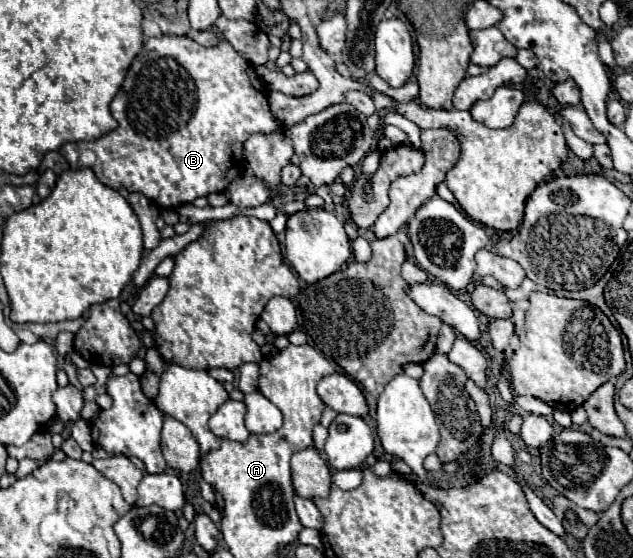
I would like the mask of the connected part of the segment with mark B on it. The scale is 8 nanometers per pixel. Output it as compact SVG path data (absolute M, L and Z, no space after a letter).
M172 35L148 39L142 55L132 61L126 71L124 85L110 103L110 111L112 117L118 119L118 127L94 141L66 143L60 147L60 153L70 163L70 169L88 167L106 187L138 191L158 207L174 209L184 203L192 203L196 197L222 193L234 177L244 173L242 145L246 137L254 133L274 133L280 129L280 123L268 107L266 95L268 91L252 65L242 59L228 41L204 47L190 37Z

